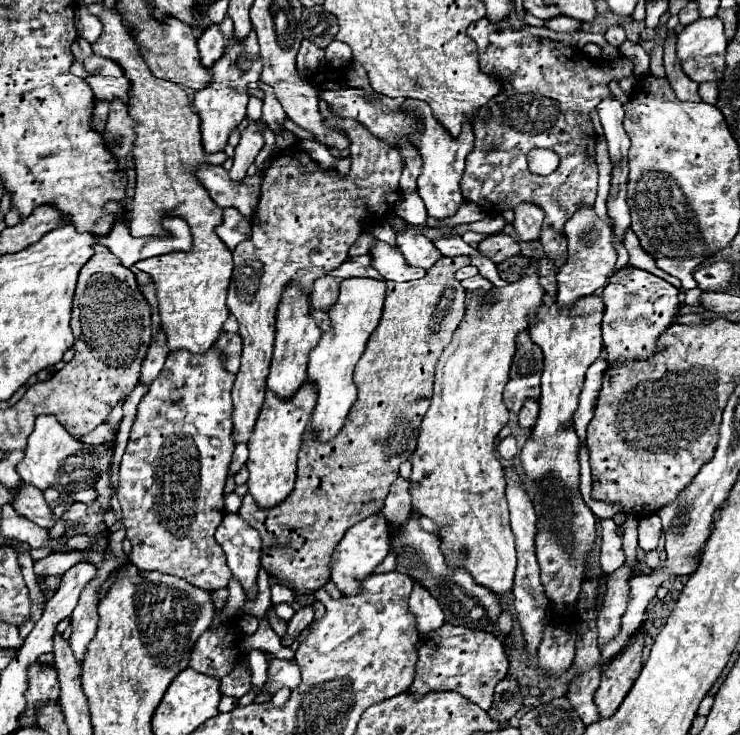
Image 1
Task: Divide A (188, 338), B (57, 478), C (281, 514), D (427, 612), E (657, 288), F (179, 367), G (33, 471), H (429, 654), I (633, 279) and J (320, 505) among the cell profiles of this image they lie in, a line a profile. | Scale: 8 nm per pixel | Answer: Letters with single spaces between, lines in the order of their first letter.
A
B G
C J
D
E I
F
H

